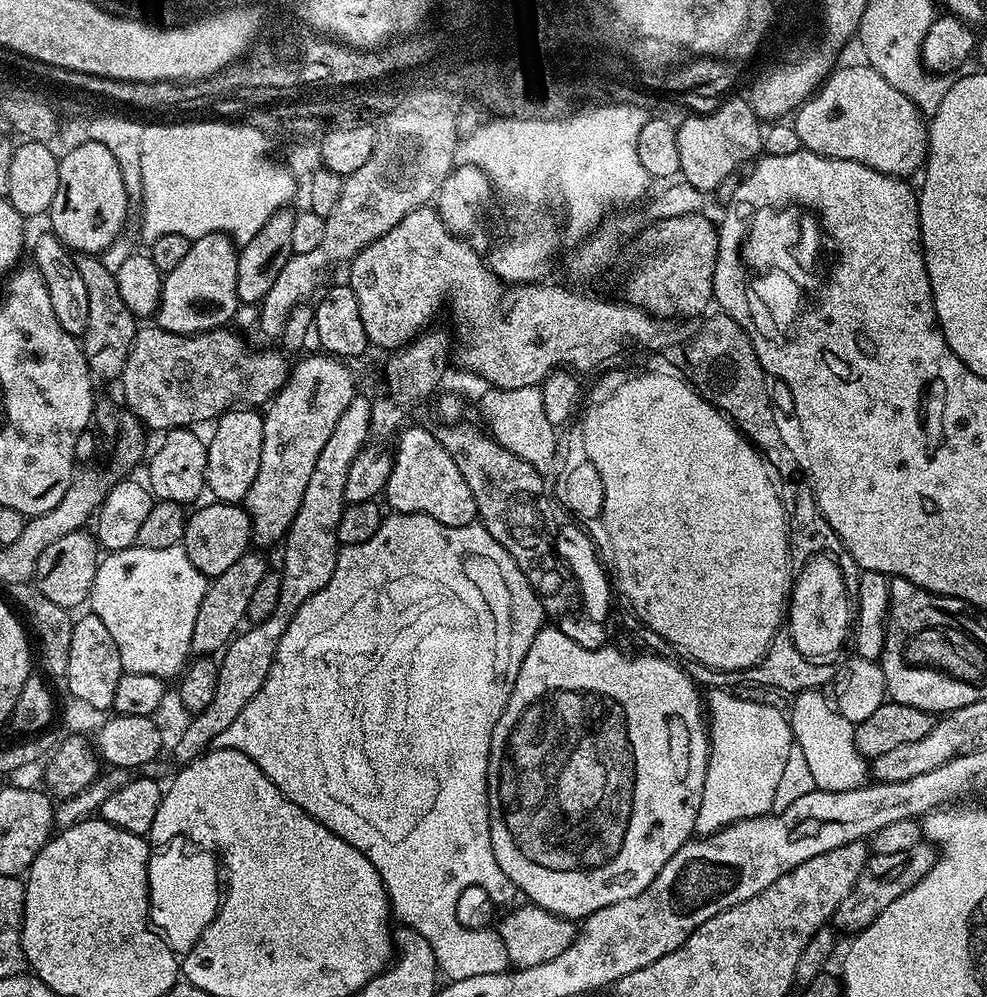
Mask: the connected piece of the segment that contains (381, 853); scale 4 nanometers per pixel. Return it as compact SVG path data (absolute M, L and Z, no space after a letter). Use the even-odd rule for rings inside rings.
M392 512L385 515L378 526L378 534L370 538L370 542L349 544L341 547L334 574L318 594L306 598L298 614L286 628L286 634L278 642L276 661L258 694L246 702L242 714L218 734L218 738L210 741L212 748L233 748L246 758L250 758L306 814L310 814L322 826L326 826L338 838L350 842L354 850L358 850L378 870L388 891L388 903L391 911L401 916L403 923L414 929L426 942L430 942L430 950L434 950L437 969L448 975L449 981L462 978L478 978L478 974L498 974L507 972L510 961L506 952L506 942L502 942L499 931L482 928L467 928L458 922L458 897L462 890L470 886L482 886L486 894L490 894L493 905L517 903L518 889L510 878L498 866L498 858L494 858L494 846L490 842L490 806L488 805L488 755L492 731L502 718L502 710L506 702L510 702L510 694L514 690L514 682L518 670L522 666L522 658L526 658L526 650L530 650L530 642L545 627L546 613L540 605L540 599L534 594L530 582L526 582L526 574L518 570L518 562L510 558L507 550L477 522L466 526L446 526L433 516L426 514L406 514Z

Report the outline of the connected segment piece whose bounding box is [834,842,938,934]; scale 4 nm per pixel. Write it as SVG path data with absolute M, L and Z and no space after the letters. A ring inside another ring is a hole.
M928 842L915 844L910 850L902 850L902 854L869 855L858 882L838 906L834 917L835 927L841 933L861 932L874 922L874 918L878 918L878 914L882 914L882 910L886 910L886 906L890 906L890 902L894 902L894 898L902 898L906 890L913 888L936 864L937 859L937 849Z

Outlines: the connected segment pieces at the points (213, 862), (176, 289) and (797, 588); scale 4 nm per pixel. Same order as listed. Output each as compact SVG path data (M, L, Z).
M177 838L148 857L150 923L177 954L189 952L196 945L220 909L222 868L211 851L200 852L200 848L199 843Z
M223 232L200 236L192 241L182 263L163 277L160 306L154 313L155 323L162 330L179 336L197 336L200 332L225 327L240 304L237 286L238 252L232 237Z
M823 554L813 556L799 572L800 577L795 577L786 605L786 631L802 655L809 658L828 658L828 655L838 651L843 646L844 639L847 636L849 639L850 636L850 593L844 584L844 575L835 560Z

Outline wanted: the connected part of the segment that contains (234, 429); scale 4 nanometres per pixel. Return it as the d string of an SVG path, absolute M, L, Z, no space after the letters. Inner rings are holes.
M237 406L219 417L214 427L216 429L213 430L212 437L209 435L206 440L208 457L204 482L207 491L213 492L217 501L240 504L250 486L254 486L254 478L258 478L258 466L262 462L264 417L251 407Z

